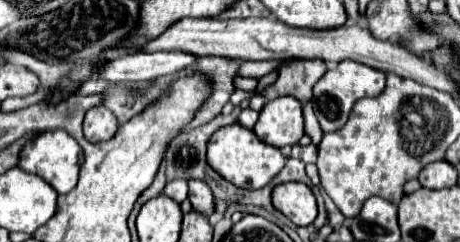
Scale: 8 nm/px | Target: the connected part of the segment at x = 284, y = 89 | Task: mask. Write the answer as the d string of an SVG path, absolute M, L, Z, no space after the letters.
M292 58L292 60L286 60L282 64L274 84L270 84L262 92L256 92L256 90L240 92L240 90L236 90L230 96L230 102L234 106L239 106L242 100L252 98L252 96L264 96L266 100L274 100L278 96L294 96L304 106L306 102L312 100L312 88L326 74L326 70L328 70L328 64L320 62L318 58L316 60L300 60L300 58L294 60Z

